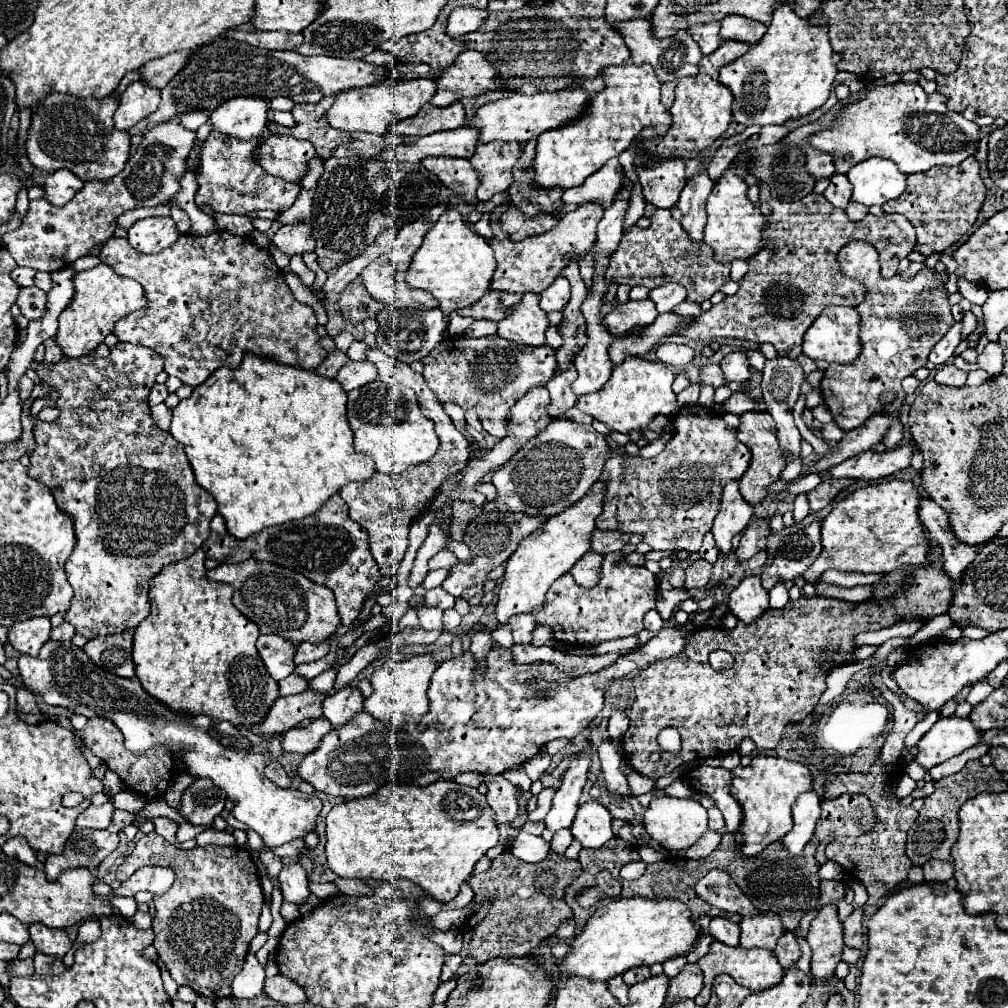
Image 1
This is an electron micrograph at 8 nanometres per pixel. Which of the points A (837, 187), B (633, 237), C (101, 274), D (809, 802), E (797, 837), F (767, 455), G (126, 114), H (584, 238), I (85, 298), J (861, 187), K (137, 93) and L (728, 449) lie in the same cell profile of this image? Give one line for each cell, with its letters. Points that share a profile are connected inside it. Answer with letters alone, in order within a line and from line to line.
A
B
C I
D E
F
G K
H
J
L

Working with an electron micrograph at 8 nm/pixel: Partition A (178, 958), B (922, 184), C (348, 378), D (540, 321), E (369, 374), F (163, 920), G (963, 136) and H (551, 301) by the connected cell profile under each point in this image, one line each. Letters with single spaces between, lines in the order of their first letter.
A F
B
C E
D
G
H

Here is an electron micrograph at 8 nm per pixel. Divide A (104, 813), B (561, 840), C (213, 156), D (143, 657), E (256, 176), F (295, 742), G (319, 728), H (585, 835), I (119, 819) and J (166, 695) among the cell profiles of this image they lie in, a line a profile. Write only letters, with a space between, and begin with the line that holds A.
A
B
C E
D J
F G
H
I

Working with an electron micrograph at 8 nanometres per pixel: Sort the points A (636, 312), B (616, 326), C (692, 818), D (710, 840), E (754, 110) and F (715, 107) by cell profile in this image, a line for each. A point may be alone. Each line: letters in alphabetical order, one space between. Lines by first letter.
A B
C
D
E
F

